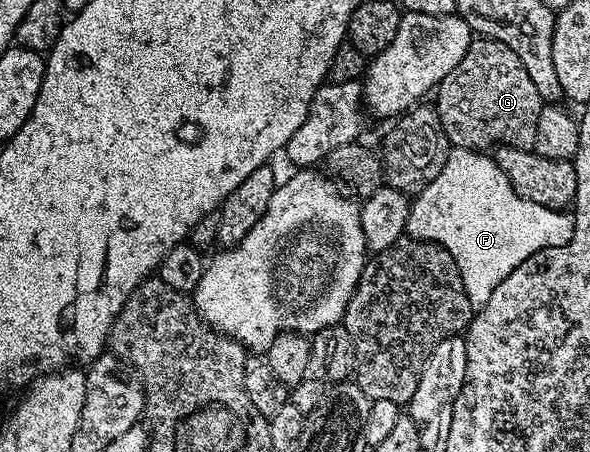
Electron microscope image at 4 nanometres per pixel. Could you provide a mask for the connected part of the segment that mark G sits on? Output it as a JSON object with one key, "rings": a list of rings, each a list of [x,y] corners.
{"rings":[[[482,37],[472,38],[465,57],[461,57],[461,65],[457,65],[453,73],[449,73],[439,82],[434,95],[441,125],[452,147],[487,149],[487,146],[490,148],[492,145],[502,145],[520,149],[534,148],[537,137],[537,113],[541,113],[545,101],[537,93],[537,85],[533,85],[529,73],[525,73],[521,57],[517,57],[517,53],[509,49],[509,45],[501,45],[501,41]]]}

